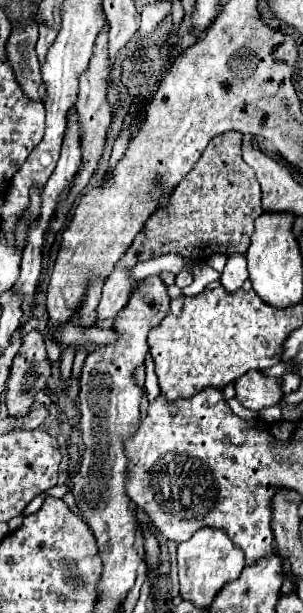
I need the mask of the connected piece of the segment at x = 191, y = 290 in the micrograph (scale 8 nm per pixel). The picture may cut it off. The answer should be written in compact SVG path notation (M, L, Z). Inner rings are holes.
M198 265L198 267L194 267L194 269L192 269L192 275L194 275L194 283L182 289L184 295L196 295L196 293L200 293L202 289L206 289L208 283L220 279L220 273L218 273L216 269L212 269L210 265Z

